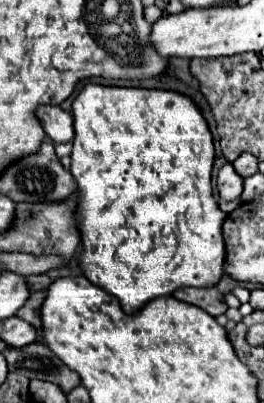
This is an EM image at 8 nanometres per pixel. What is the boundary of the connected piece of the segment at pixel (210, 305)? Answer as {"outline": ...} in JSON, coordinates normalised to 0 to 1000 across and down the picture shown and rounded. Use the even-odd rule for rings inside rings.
{"outline":[[[678,715],[655,734],[686,749],[769,764],[799,784],[837,784],[867,764],[852,754],[852,734],[822,715]]]}

